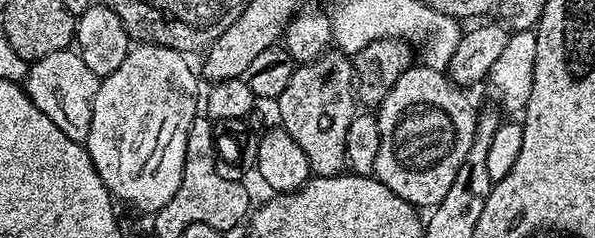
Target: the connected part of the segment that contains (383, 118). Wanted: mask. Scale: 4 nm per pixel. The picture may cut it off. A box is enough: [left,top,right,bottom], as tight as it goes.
[375,64,478,208]

